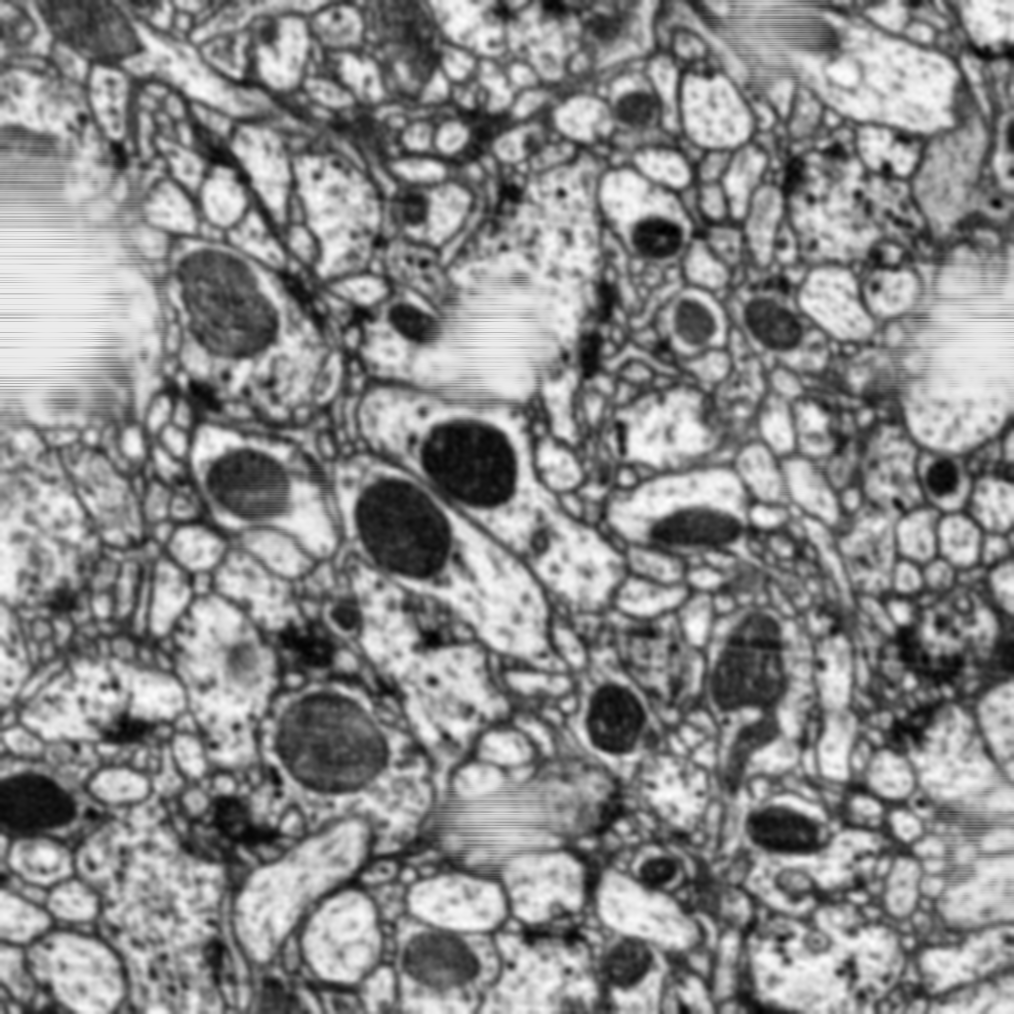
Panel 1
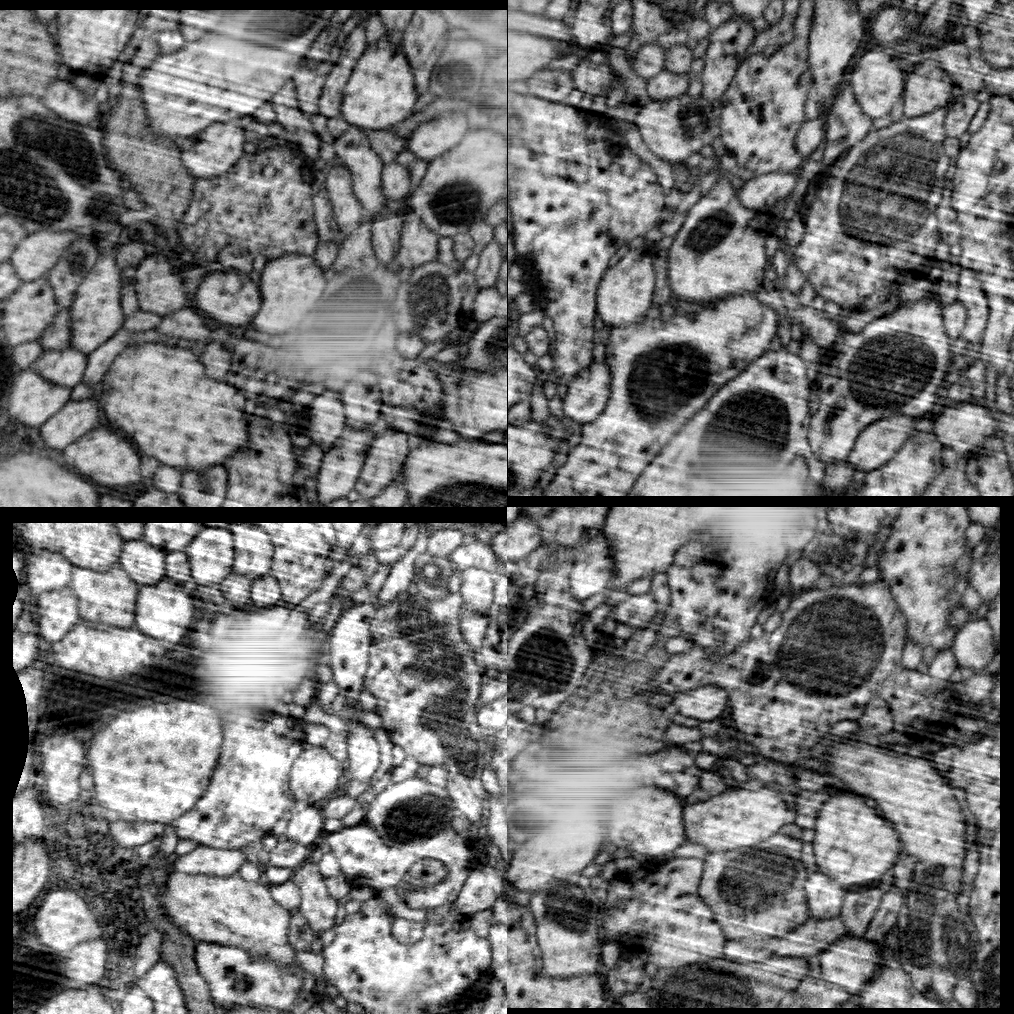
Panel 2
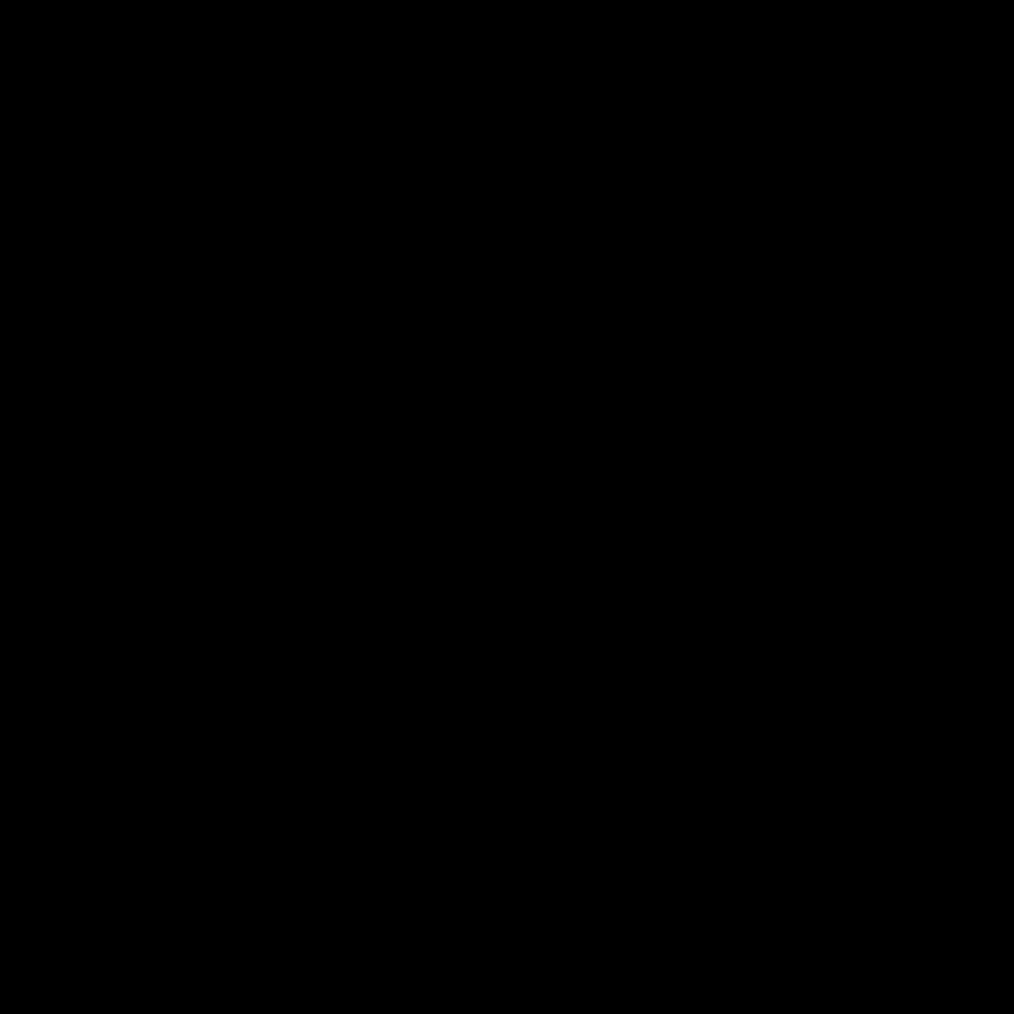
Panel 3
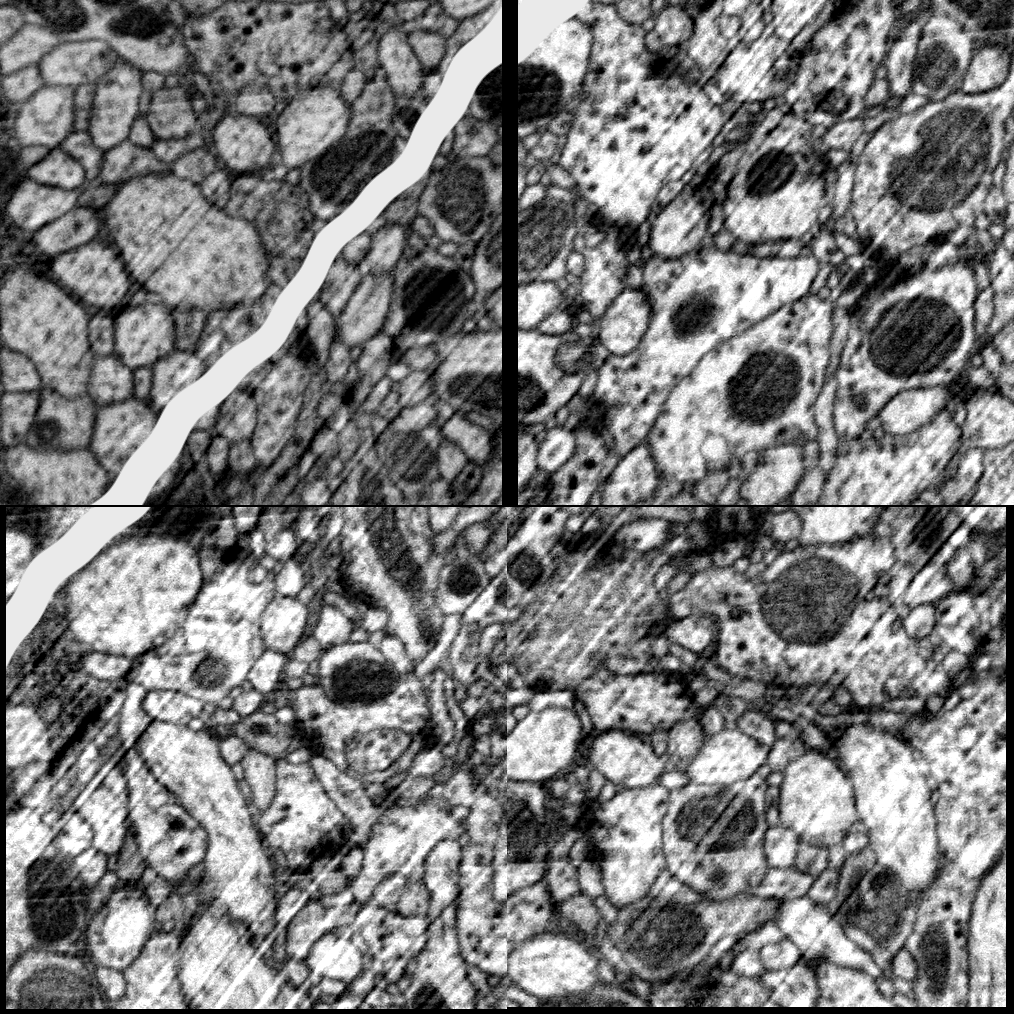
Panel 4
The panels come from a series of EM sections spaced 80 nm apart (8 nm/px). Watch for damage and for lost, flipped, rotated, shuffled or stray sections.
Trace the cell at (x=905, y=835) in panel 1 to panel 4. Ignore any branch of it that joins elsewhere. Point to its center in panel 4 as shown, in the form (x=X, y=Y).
(x=268, y=668)

